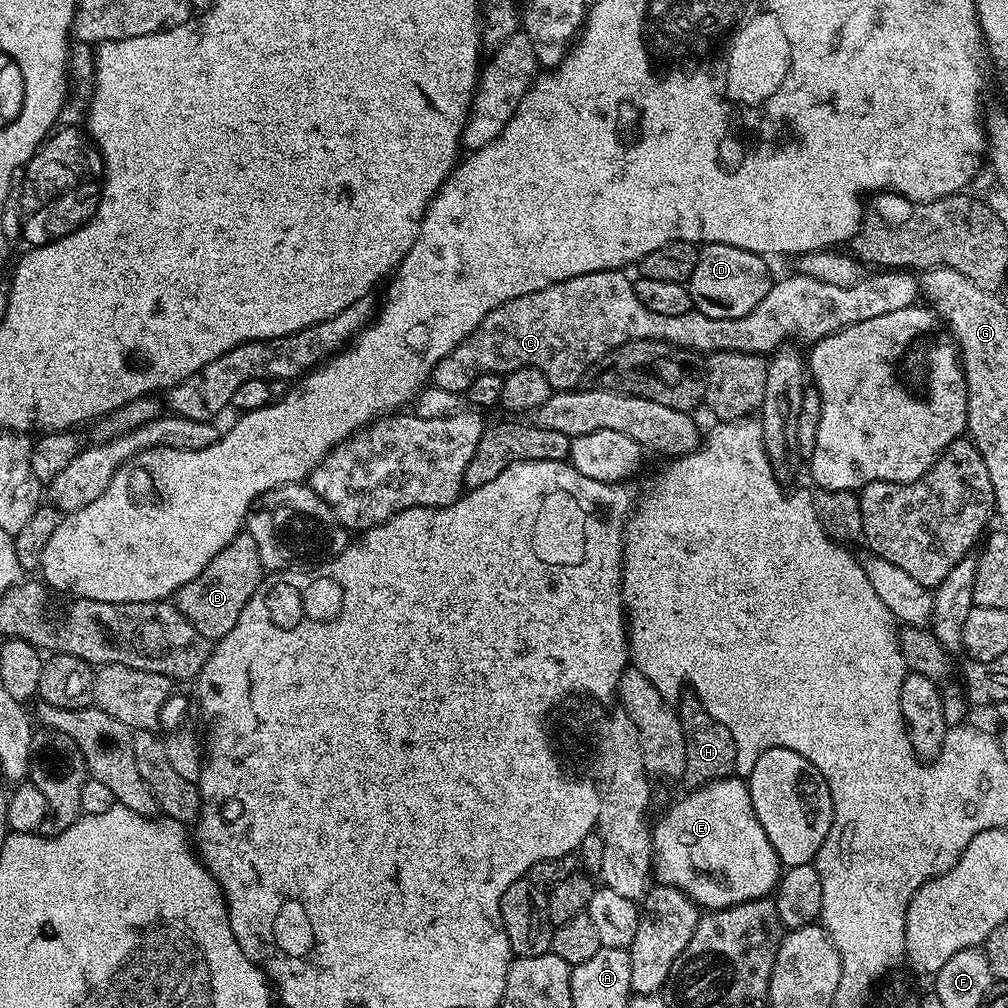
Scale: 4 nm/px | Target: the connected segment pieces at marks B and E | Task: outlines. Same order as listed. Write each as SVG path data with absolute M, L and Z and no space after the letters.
M247 534L236 536L225 548L186 586L177 590L174 603L178 611L210 642L221 640L238 622L238 614L246 606L246 602L258 590L262 579L262 569L258 558L258 545L254 543L254 538Z
M733 774L723 776L721 780L715 780L709 784L704 784L701 788L693 788L687 793L660 821L655 821L652 828L652 866L654 876L661 884L668 884L672 888L682 890L697 906L704 910L715 910L718 908L729 908L735 904L742 902L750 902L751 900L763 900L771 897L776 891L776 883L780 880L782 865L778 854L774 850L774 846L770 842L770 838L766 838L766 830L762 830L762 822L758 822L758 814L754 814L754 802L750 802L750 790L747 783L741 777Z

